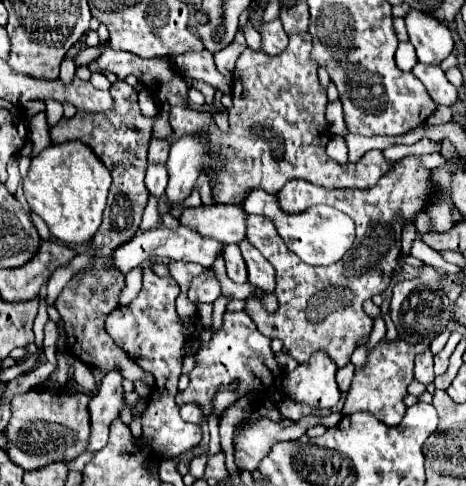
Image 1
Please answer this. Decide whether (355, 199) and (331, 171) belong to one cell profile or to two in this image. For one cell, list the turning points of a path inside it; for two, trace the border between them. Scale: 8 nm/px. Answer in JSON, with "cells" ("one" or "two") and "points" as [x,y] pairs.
{"cells":"two","points":[[277,194],[289,180],[301,178],[327,190],[369,189],[390,171],[391,162]]}

